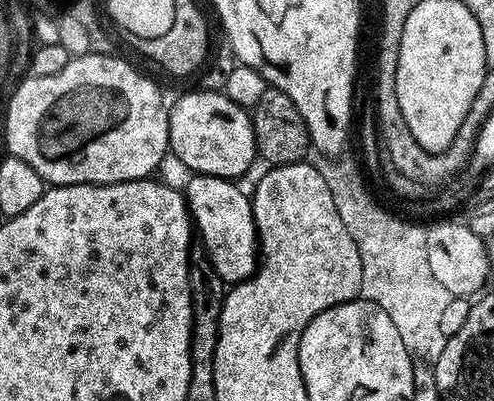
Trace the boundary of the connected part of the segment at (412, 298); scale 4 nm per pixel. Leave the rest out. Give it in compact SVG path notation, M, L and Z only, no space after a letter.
M372 198L368 205L362 209L346 209L340 219L356 243L360 251L361 261L361 287L359 298L363 301L374 302L382 311L387 312L389 319L395 324L400 332L404 345L408 347L411 356L421 359L430 357L436 359L444 351L446 336L440 328L441 314L451 303L452 295L446 287L436 281L432 273L432 267L428 262L427 228L419 222L405 220L396 216L393 212L388 213L382 209L380 203Z

